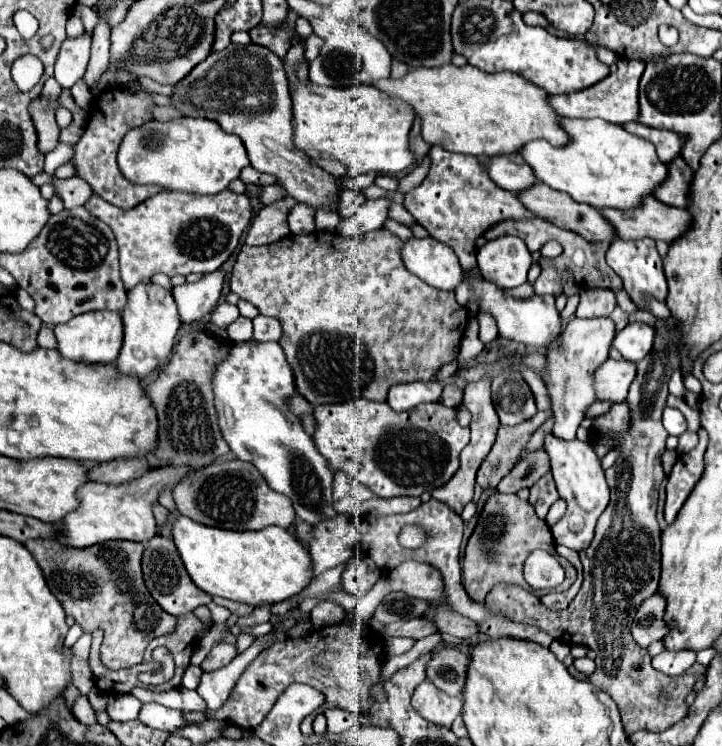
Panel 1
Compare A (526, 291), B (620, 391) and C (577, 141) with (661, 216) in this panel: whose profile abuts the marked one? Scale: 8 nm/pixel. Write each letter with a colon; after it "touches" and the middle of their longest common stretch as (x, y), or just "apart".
A: apart
B: apart
C: touches (627, 210)

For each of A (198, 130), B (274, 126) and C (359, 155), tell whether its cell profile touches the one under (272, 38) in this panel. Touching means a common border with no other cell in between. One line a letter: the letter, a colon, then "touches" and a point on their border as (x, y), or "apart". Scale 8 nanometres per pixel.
A: apart
B: touches (268, 49)
C: touches (287, 53)

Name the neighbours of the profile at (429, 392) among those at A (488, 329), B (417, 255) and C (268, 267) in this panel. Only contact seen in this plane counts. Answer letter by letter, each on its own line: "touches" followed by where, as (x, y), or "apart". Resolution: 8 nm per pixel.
A: apart
B: apart
C: touches (408, 382)

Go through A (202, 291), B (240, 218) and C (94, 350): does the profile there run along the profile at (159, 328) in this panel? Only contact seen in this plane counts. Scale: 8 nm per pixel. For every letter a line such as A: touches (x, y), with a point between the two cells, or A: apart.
A: touches (176, 307)
B: touches (136, 285)
C: touches (123, 335)

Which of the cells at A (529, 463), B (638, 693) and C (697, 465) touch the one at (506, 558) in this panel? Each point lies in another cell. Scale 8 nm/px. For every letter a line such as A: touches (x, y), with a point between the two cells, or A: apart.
A: touches (506, 492)
B: touches (504, 583)
C: apart

